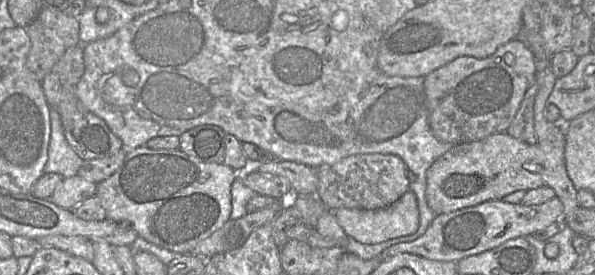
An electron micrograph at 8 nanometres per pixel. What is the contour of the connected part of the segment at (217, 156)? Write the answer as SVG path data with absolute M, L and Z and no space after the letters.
M197 126L179 136L179 147L202 162L222 164L225 158L225 135L219 126Z

